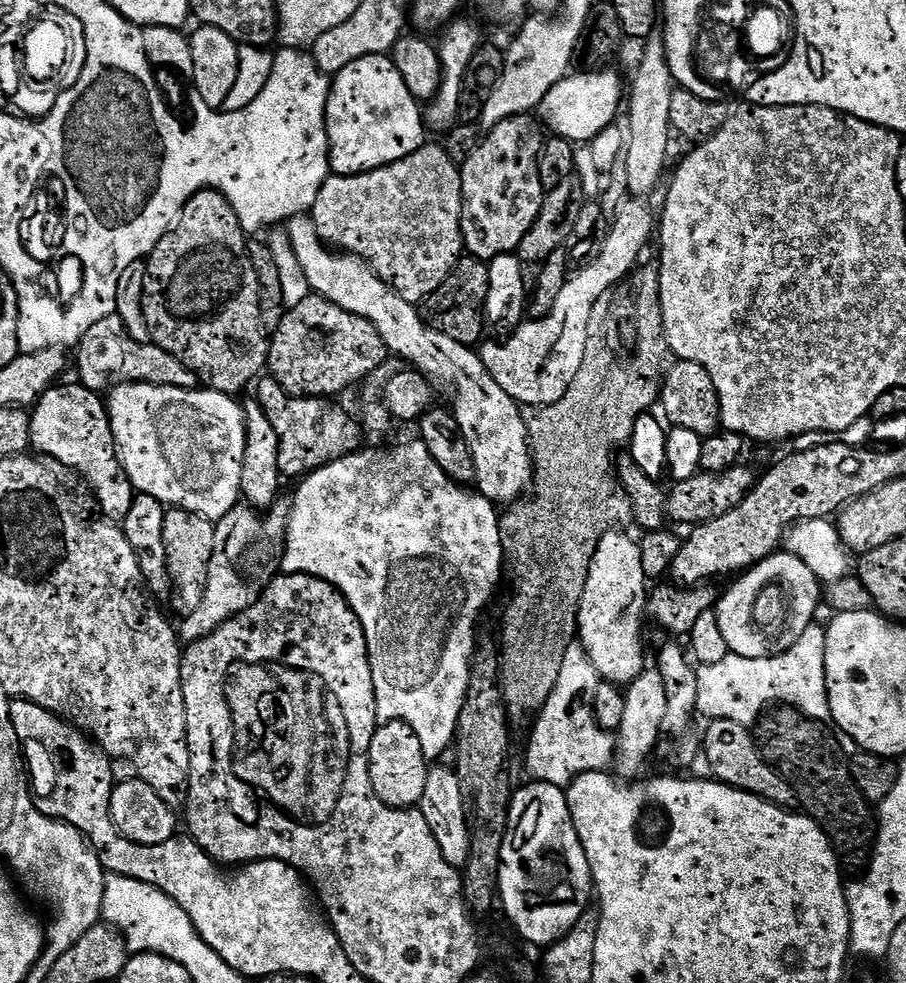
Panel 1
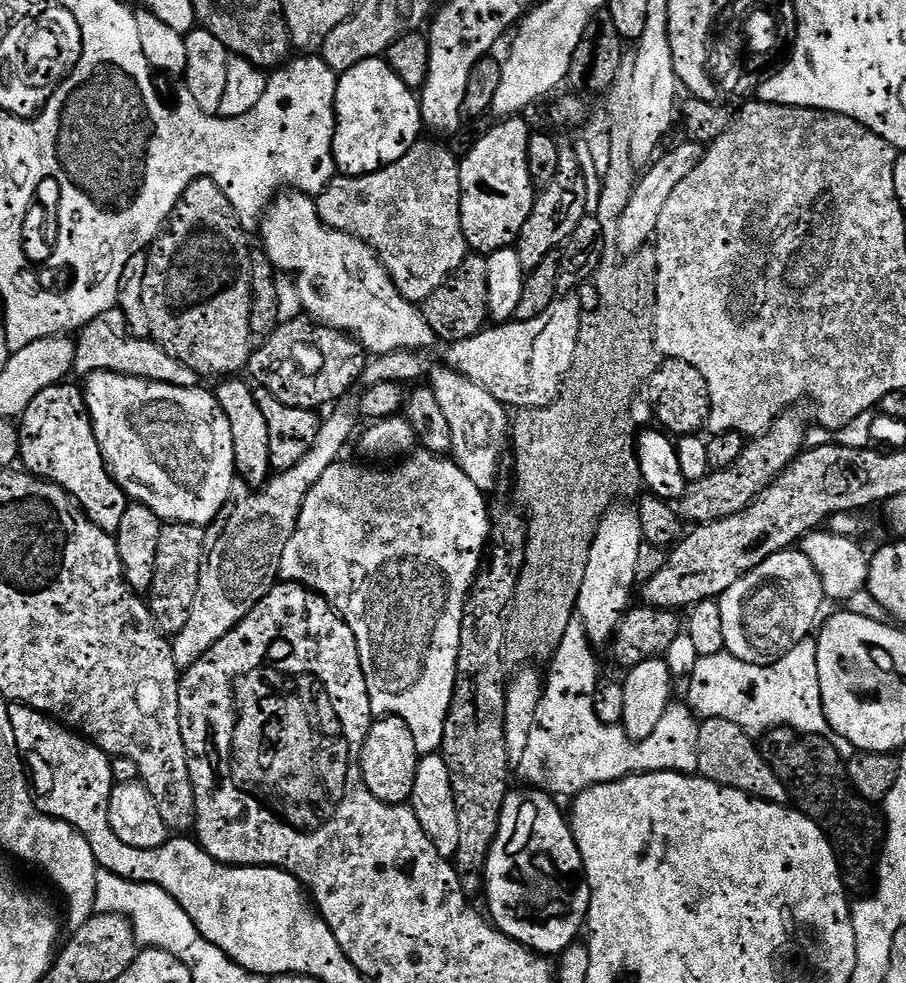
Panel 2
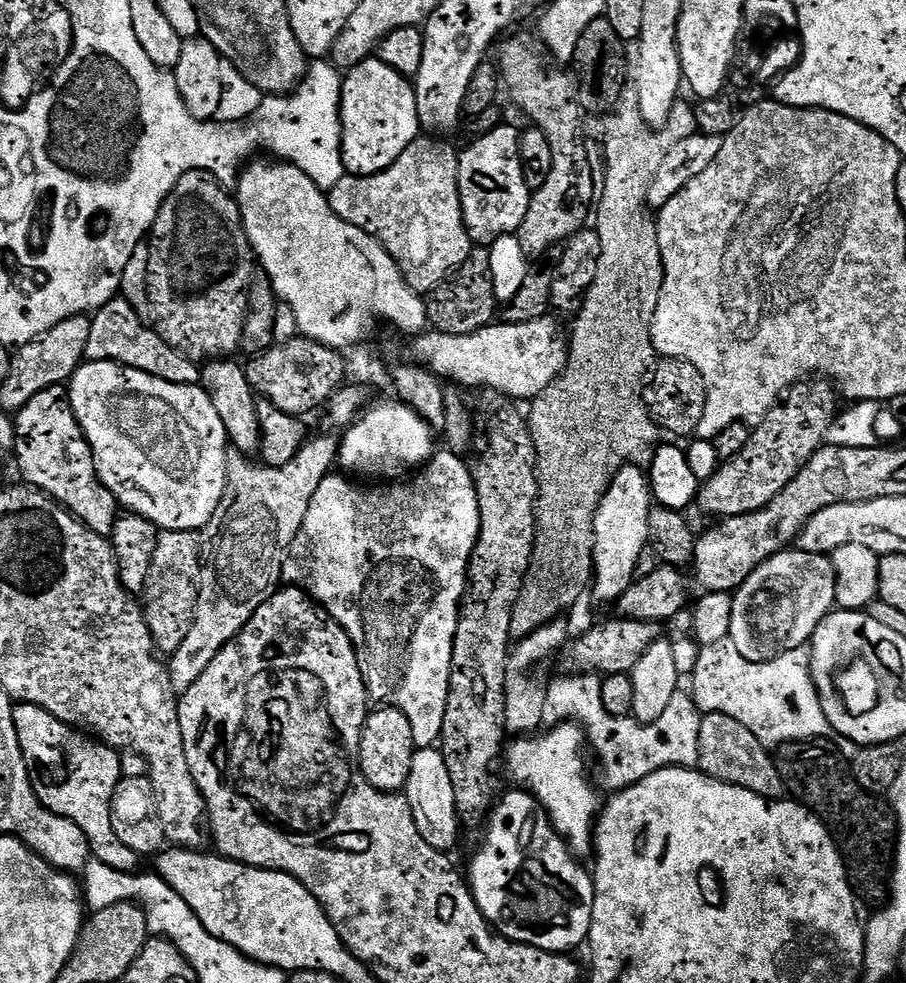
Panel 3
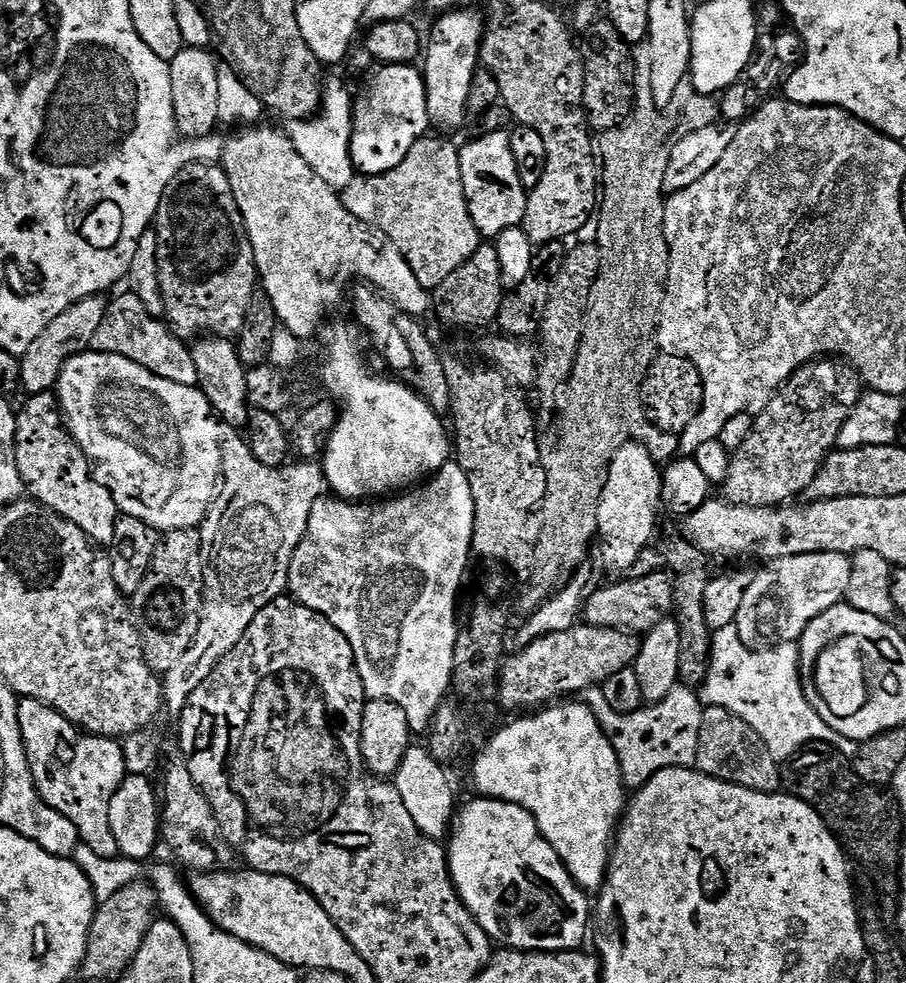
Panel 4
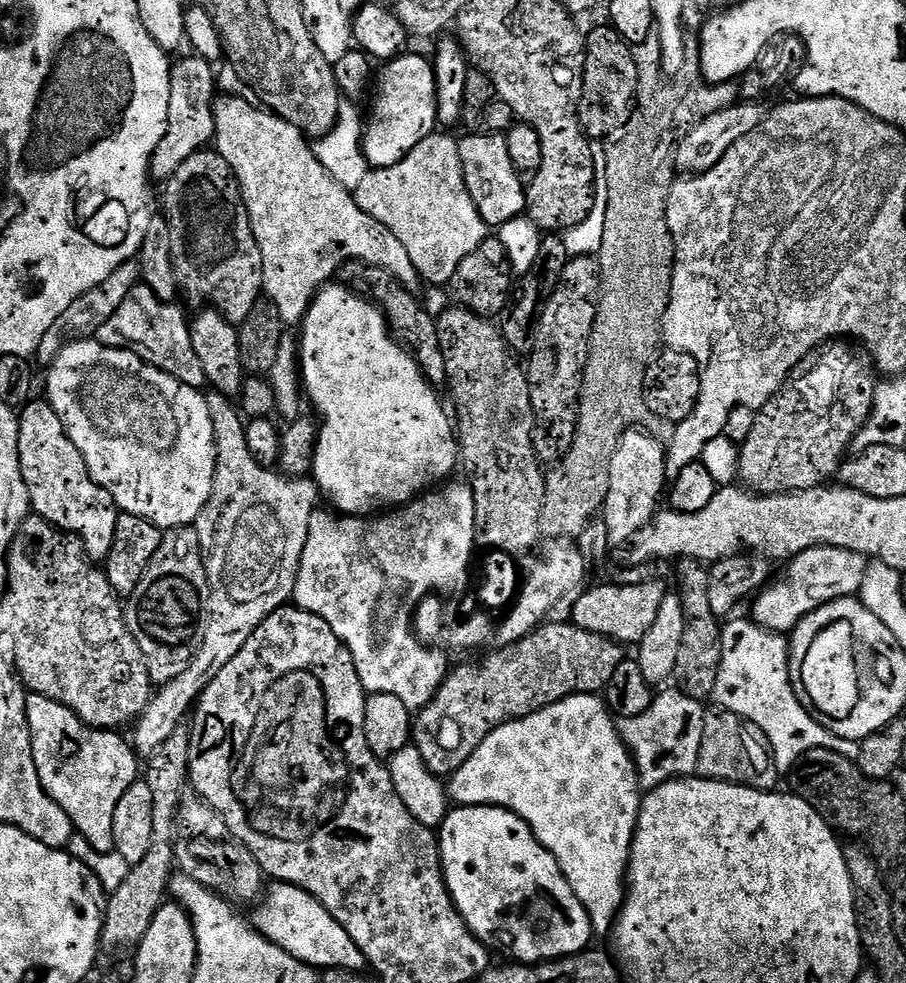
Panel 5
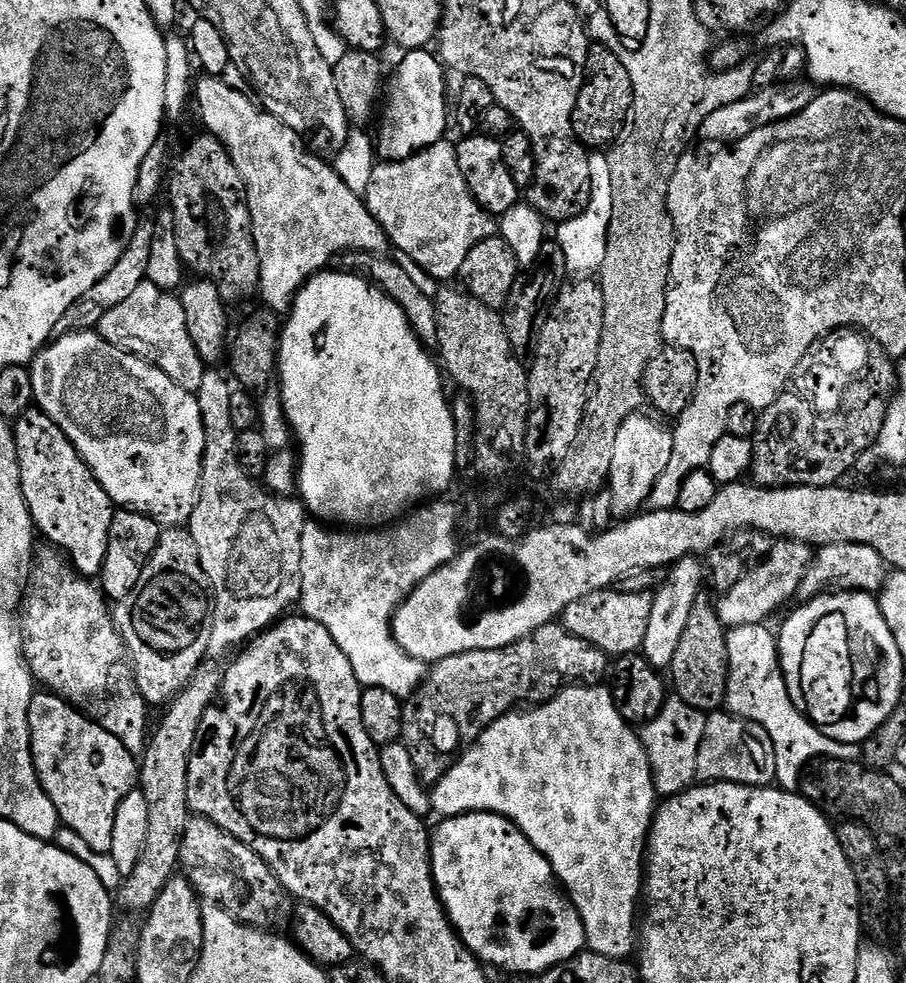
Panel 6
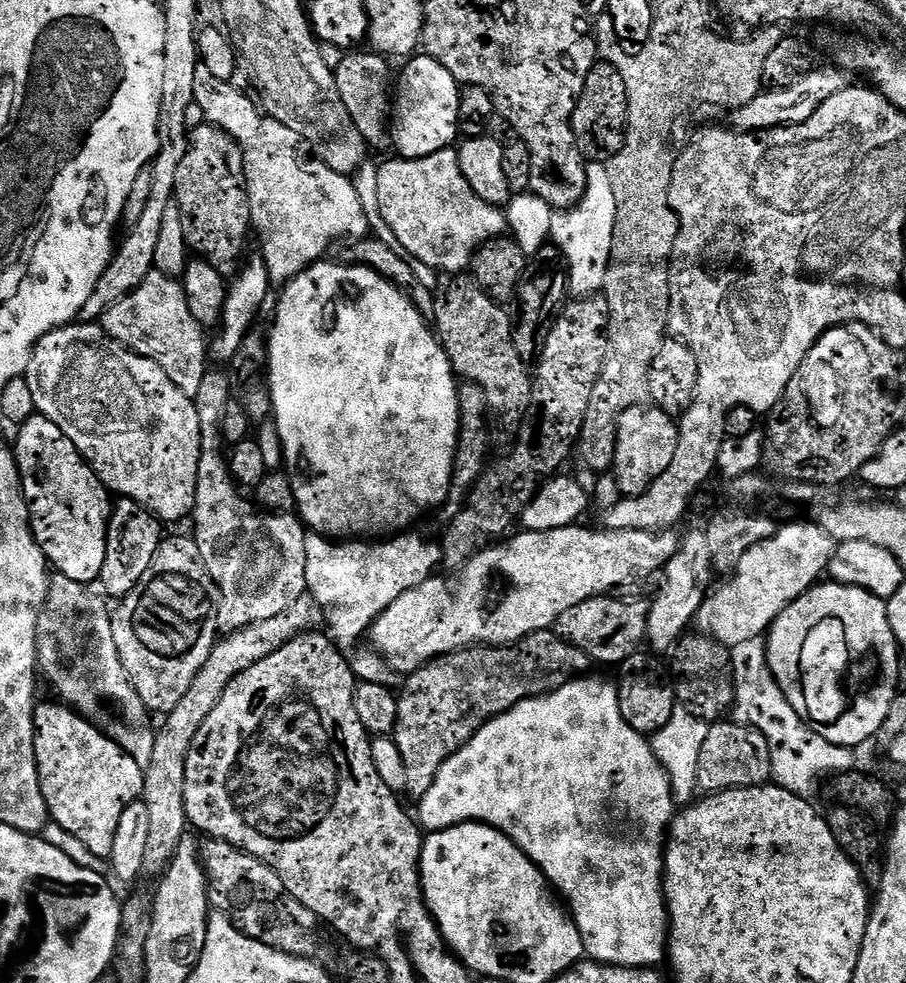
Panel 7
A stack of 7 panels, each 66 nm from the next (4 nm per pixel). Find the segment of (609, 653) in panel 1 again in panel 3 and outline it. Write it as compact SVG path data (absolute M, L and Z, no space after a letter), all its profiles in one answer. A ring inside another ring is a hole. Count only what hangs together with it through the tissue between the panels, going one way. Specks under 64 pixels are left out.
M625 464L606 490L594 518L594 579L590 591L599 603L600 600L604 604L611 600L612 603L618 602L637 579L638 558L642 558L642 550L650 544L648 531L653 507L654 497L645 469L643 472L636 464Z

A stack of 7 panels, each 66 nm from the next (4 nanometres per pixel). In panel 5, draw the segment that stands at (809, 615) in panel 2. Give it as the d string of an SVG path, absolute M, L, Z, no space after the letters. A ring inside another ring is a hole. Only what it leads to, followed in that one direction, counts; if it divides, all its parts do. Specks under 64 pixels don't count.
M811 548L791 557L788 566L788 576L781 580L773 579L755 597L756 605L752 608L750 619L767 632L791 633L803 616L808 616L822 605L829 604L831 600L855 597L862 586L866 560L857 552L841 548Z

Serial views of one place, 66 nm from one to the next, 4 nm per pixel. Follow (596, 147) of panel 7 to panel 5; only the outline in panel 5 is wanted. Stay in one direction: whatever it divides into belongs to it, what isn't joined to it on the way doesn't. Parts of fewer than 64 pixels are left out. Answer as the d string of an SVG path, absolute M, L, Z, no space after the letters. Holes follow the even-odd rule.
M611 26L596 28L586 36L584 45L584 77L578 119L589 141L605 141L614 130L626 126L631 118L640 89L640 71L633 49Z

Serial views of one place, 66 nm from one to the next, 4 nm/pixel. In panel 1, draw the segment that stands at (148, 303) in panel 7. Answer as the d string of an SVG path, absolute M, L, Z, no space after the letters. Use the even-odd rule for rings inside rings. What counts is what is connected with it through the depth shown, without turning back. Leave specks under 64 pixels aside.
M105 314L98 322L94 322L94 326L90 326L90 330L86 330L86 334L80 339L75 352L76 368L80 371L79 383L97 394L103 393L105 390L111 390L118 384L169 384L175 388L191 389L195 389L198 384L193 372L182 362L175 360L169 352L163 352L161 348L157 348L151 342L141 342L130 338L122 318L115 314Z

